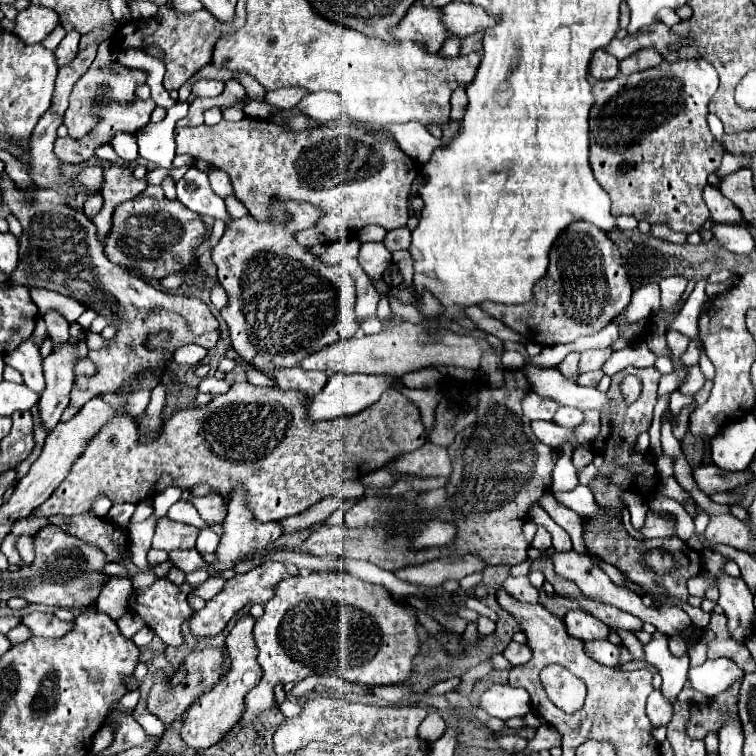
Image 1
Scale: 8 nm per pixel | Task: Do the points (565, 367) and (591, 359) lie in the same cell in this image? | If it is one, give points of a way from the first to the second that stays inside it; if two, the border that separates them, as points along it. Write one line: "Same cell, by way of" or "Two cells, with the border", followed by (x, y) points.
Two cells, with the border (574, 378), (575, 373), (578, 371), (581, 354)

